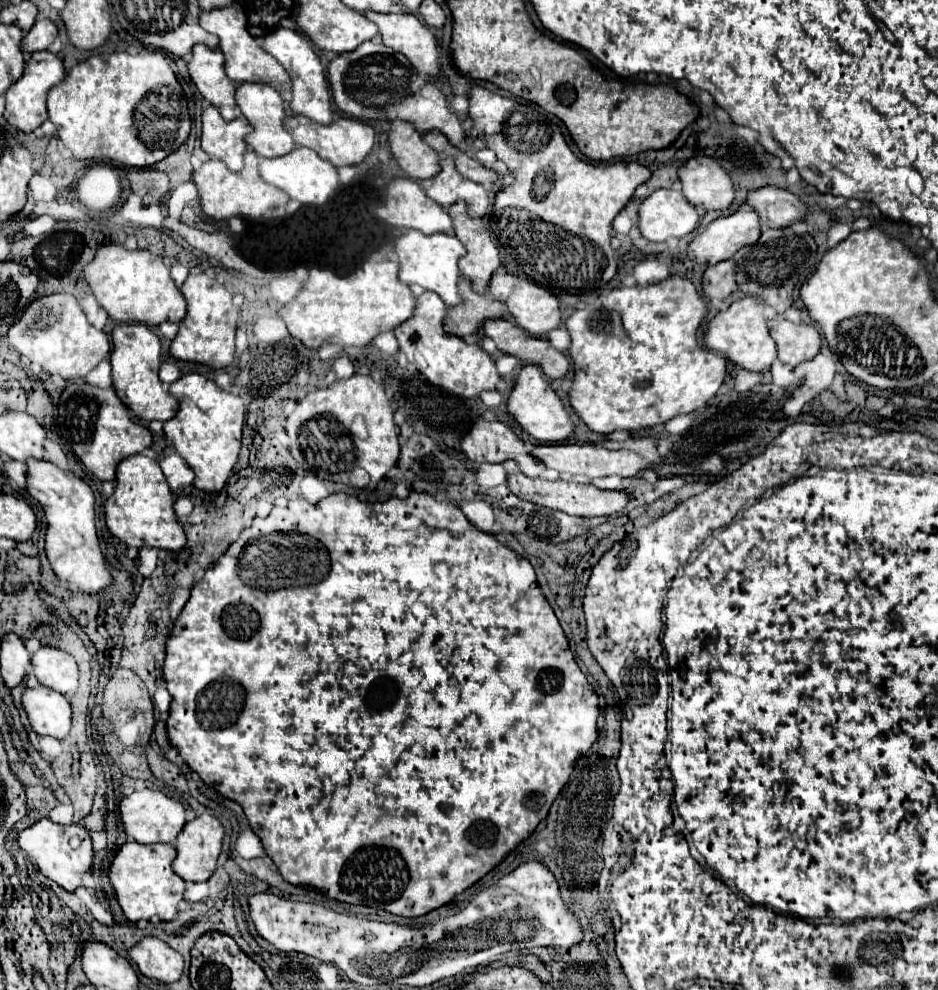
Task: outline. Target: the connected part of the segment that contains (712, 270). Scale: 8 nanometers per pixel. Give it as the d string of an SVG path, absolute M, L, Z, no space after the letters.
M724 260L718 262L714 266L708 266L702 278L702 290L706 292L706 296L710 300L726 300L734 290L736 290L736 282L734 282L734 262L732 260Z

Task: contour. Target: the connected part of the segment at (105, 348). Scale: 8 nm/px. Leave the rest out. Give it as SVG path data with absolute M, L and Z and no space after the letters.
M50 294L34 300L6 336L10 344L30 362L36 362L46 372L60 374L66 380L86 376L110 352L108 336L86 320L86 314L72 294Z

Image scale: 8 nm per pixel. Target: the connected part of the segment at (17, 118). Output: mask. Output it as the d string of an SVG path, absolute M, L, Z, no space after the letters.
M34 52L28 62L26 62L26 68L24 68L24 74L20 80L16 80L8 90L6 90L6 112L4 112L4 118L16 126L18 130L22 132L34 132L34 128L38 128L46 118L48 118L48 112L46 112L46 98L48 98L48 90L58 86L58 82L62 82L66 78L68 70L62 62L62 58L54 52Z

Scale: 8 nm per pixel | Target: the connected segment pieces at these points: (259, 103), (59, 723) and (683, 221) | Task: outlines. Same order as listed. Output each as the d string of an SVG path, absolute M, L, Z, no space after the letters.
M240 84L238 92L236 92L236 100L238 106L242 110L242 114L248 118L248 122L254 126L254 132L246 136L248 146L258 152L262 158L278 158L284 156L288 152L294 150L294 140L288 134L288 130L284 128L284 120L286 120L286 110L284 110L284 100L280 96L278 90L274 90L268 84Z
M48 686L26 688L22 694L22 706L30 718L32 730L40 736L66 738L70 732L72 710L70 702Z
M664 188L652 192L640 204L640 230L652 242L666 242L668 238L682 238L698 224L698 212L680 190Z

